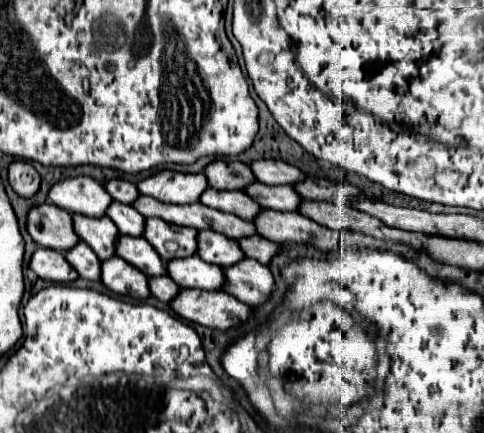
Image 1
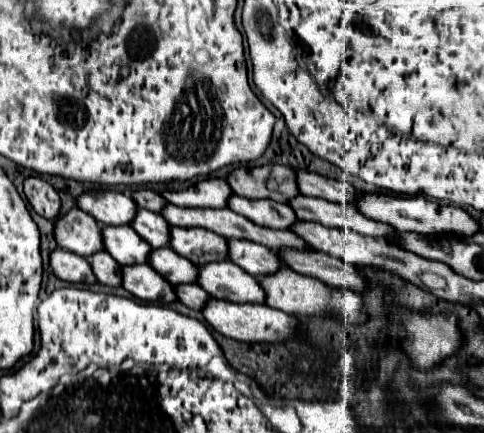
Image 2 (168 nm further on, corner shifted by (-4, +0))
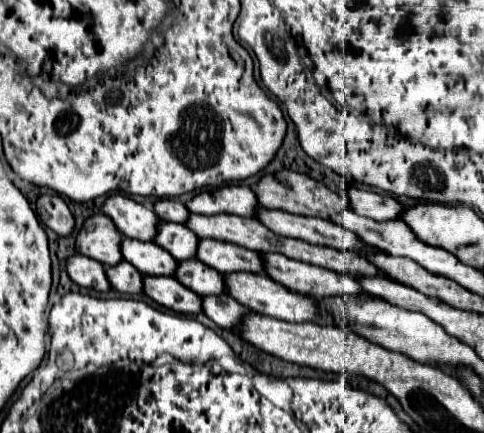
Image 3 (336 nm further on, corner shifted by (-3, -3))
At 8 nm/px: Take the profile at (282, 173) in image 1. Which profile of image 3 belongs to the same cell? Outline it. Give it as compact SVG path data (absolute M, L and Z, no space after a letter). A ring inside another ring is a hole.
M349 187L347 191L349 203L353 203L353 211L357 215L371 217L375 221L387 221L387 219L397 219L405 205L395 201L389 195L379 195L373 191L361 191L355 187Z

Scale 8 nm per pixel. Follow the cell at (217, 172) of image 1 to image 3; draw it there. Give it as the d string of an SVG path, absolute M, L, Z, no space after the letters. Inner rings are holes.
M285 169L271 175L263 175L259 183L253 187L253 193L257 195L257 201L261 203L261 207L281 209L293 215L331 219L333 213L349 209L349 201L345 199L345 195L337 195L337 191L327 189L323 183L311 179L305 173L295 173L295 171L285 171Z

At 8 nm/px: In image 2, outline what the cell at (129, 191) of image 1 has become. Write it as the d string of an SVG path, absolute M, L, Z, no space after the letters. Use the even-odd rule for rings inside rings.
M138 190L132 194L132 198L134 198L134 202L138 202L140 208L146 208L146 210L156 212L156 214L162 212L162 208L168 204L168 200L162 194L152 192L152 190Z

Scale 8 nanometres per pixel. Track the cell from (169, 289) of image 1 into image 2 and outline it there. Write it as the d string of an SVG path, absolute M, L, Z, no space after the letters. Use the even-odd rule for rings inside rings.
M182 284L182 286L176 286L176 292L178 292L178 300L182 304L186 304L188 308L192 308L192 310L202 310L208 304L208 300L212 298L198 284Z

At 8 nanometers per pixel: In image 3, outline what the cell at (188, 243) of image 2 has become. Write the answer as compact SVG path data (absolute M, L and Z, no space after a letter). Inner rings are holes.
M199 239L195 257L201 263L221 273L233 273L233 271L263 273L263 263L259 253L249 251L241 245L233 245L217 239Z

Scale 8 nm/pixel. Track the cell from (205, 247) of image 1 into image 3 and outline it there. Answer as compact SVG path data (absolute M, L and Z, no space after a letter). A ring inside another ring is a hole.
M261 253L265 259L265 273L273 277L273 281L305 295L315 295L317 299L331 295L355 295L363 293L361 287L349 275L339 275L335 271L309 265L303 261L293 261L279 253Z

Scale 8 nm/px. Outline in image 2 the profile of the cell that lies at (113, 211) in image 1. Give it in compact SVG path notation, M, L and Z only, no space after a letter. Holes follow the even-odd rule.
M144 208L138 210L132 228L148 242L152 248L166 248L170 244L170 224L164 220L162 214L146 212Z

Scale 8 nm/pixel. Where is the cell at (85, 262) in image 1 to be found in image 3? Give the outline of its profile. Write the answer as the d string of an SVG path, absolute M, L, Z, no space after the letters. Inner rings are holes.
M121 261L113 267L105 267L105 275L109 279L109 285L119 291L119 293L127 293L127 295L135 295L141 293L141 279L143 275L129 265L127 261Z

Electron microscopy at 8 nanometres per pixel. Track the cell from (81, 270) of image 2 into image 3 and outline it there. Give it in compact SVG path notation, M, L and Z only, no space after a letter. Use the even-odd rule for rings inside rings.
M79 253L67 259L67 275L73 283L81 287L89 287L95 291L109 291L109 281L105 277L105 269L99 261L83 257Z

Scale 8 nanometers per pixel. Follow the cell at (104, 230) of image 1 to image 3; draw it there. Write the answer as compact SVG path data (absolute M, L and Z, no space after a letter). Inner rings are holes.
M123 237L121 255L143 275L173 275L177 261L155 243L145 243L137 239Z

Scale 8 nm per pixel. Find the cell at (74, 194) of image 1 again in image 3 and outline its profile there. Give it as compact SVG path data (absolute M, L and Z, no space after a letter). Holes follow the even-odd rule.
M125 195L107 197L107 201L101 207L101 213L111 217L119 233L125 237L139 239L139 241L153 241L155 237L155 227L159 221L157 215Z

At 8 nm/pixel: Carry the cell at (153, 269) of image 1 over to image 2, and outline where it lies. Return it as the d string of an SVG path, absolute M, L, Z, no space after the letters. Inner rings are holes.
M158 248L150 254L150 266L158 270L172 286L178 284L196 284L198 266L190 260L178 256L172 248Z

